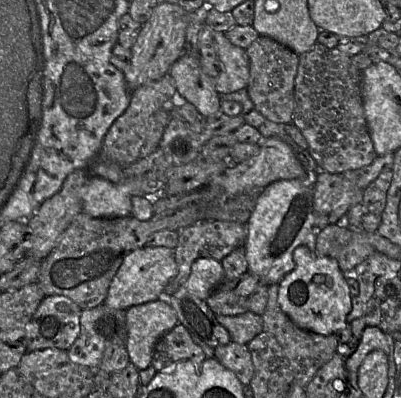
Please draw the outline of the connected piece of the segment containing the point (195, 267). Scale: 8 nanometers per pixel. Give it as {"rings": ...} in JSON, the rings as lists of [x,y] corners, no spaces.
{"rings":[[[198,258],[191,265],[185,288],[192,295],[206,301],[224,280],[225,272],[220,261],[213,258]]]}

